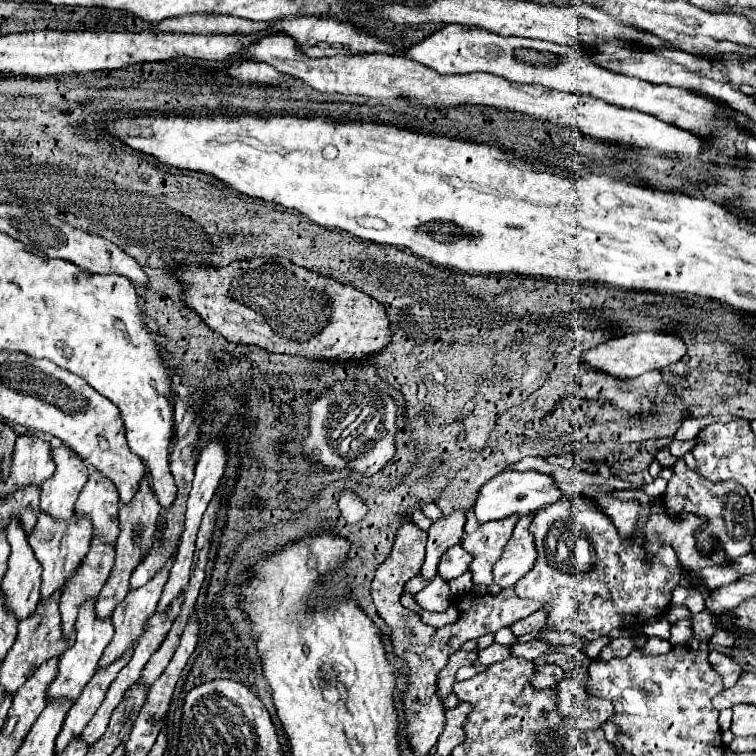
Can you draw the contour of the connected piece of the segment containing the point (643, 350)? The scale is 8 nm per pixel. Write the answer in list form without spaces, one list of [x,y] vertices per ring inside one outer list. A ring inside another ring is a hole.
[[[626,333],[620,337],[614,337],[594,349],[588,349],[584,353],[584,359],[588,365],[606,371],[614,377],[638,377],[646,371],[654,371],[660,367],[668,367],[676,361],[680,361],[686,353],[686,343],[676,333]]]

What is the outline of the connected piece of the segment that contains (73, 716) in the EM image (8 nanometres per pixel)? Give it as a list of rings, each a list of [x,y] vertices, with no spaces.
[[[132,647],[124,653],[124,657],[116,659],[112,665],[108,665],[106,669],[98,671],[88,683],[86,687],[82,689],[80,697],[76,699],[76,703],[70,707],[66,719],[64,719],[64,725],[62,725],[62,731],[56,739],[56,751],[62,753],[62,749],[72,741],[76,739],[82,731],[84,731],[84,725],[88,725],[88,721],[94,717],[96,709],[100,707],[100,701],[104,701],[104,693],[108,691],[108,685],[116,679],[116,675],[120,673],[120,669],[130,661],[132,657]]]

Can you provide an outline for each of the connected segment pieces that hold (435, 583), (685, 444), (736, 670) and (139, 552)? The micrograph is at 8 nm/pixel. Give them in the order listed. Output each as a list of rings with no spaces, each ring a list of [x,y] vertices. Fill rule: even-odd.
[[[434,577],[418,595],[416,603],[426,611],[446,611],[450,607],[450,587],[440,577]]]
[[[672,441],[670,445],[668,445],[668,449],[670,449],[670,453],[674,455],[674,457],[684,457],[684,453],[688,453],[688,451],[692,451],[692,445],[694,445],[696,441]]]
[[[710,651],[710,665],[722,677],[722,683],[726,689],[736,685],[738,677],[742,673],[742,667],[734,659],[730,659],[728,655],[718,653],[718,651]]]
[[[144,475],[138,483],[138,491],[136,495],[132,497],[130,503],[122,505],[120,507],[120,535],[118,535],[118,541],[116,541],[116,561],[114,561],[114,567],[112,567],[112,573],[108,577],[108,581],[104,583],[100,595],[98,595],[98,601],[96,601],[96,615],[100,619],[106,619],[112,615],[112,609],[126,597],[128,589],[130,589],[130,575],[132,571],[136,569],[136,565],[142,561],[144,553],[152,547],[152,541],[154,541],[154,533],[156,533],[156,517],[160,515],[160,505],[152,493],[152,487],[150,487],[150,481],[148,481],[148,475]]]

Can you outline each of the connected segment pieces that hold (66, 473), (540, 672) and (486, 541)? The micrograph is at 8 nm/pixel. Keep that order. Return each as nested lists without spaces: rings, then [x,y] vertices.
[[[68,447],[52,449],[56,471],[40,485],[40,509],[52,517],[68,519],[74,515],[74,503],[88,481],[88,471],[82,459]]]
[[[542,665],[534,669],[534,677],[530,679],[530,683],[536,689],[546,689],[546,687],[556,687],[556,683],[562,679],[564,671],[558,665]]]
[[[506,517],[504,521],[482,523],[474,533],[462,539],[462,547],[472,555],[470,571],[474,583],[490,585],[492,583],[492,565],[504,551],[504,545],[512,537],[512,531],[518,523],[518,517]]]

